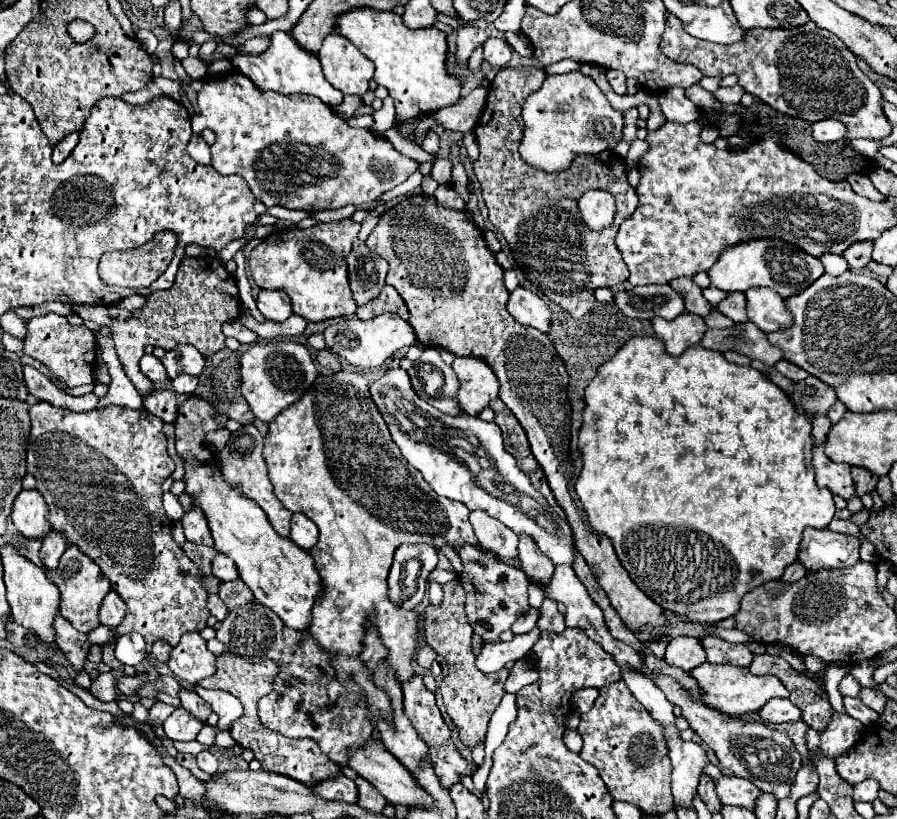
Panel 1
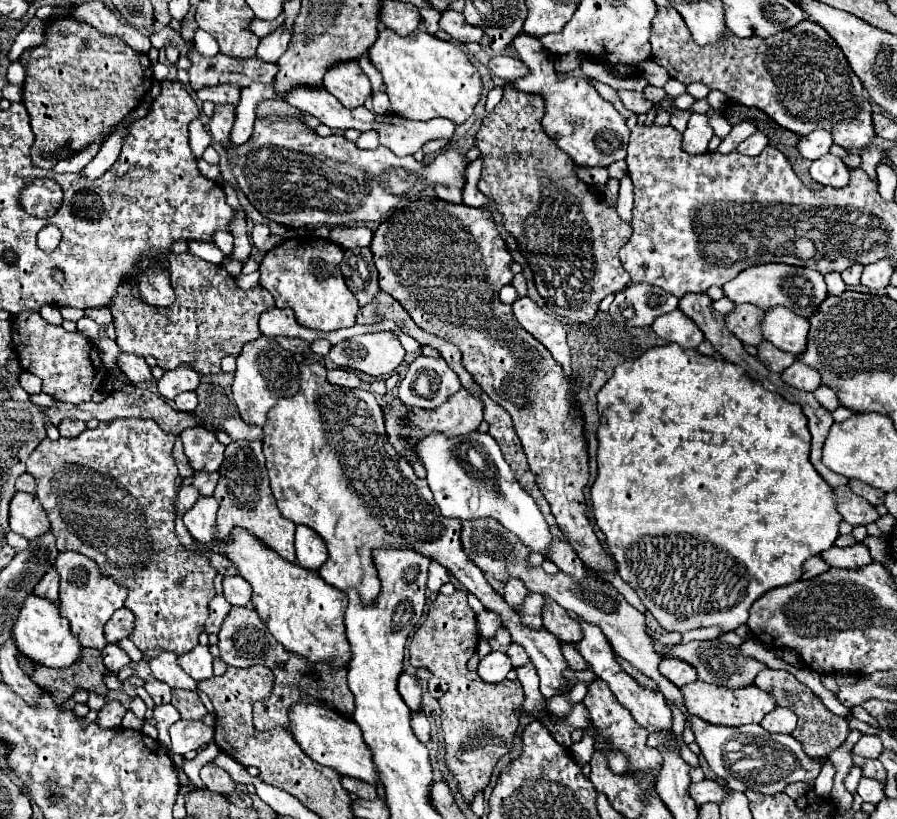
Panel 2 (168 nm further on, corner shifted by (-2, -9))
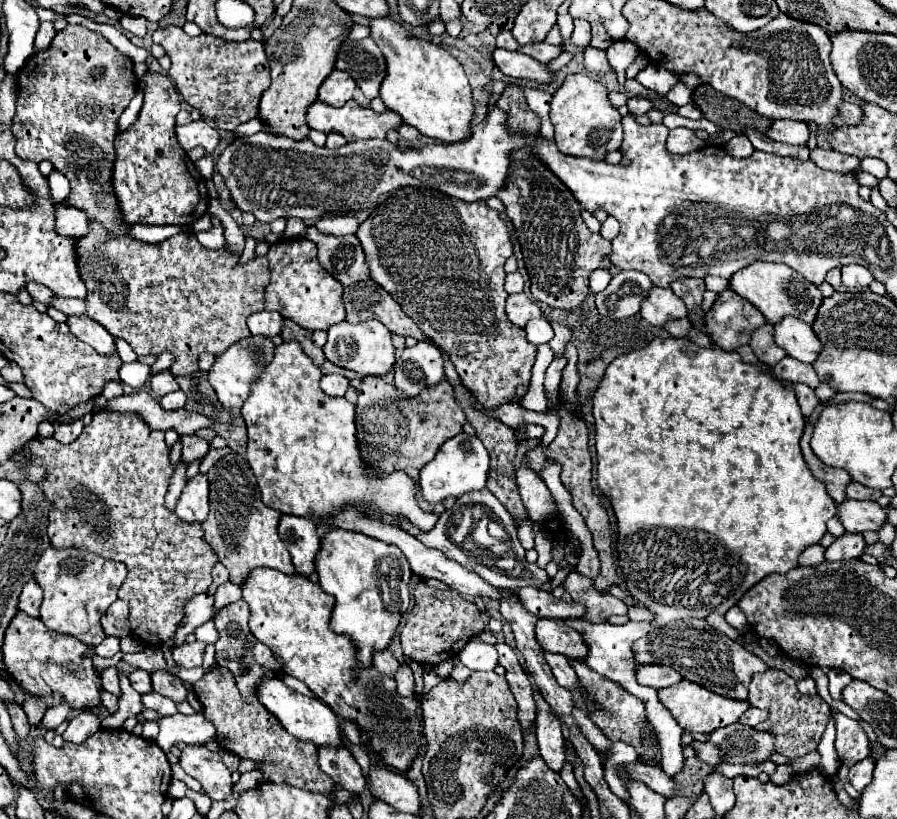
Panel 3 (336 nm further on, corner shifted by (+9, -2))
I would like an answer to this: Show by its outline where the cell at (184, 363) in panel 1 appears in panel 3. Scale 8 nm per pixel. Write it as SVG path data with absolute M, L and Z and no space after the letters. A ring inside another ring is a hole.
M164 369L164 371L154 373L150 377L150 387L152 387L152 393L160 399L166 393L172 393L174 389L178 389L178 383L176 383L176 377L172 375L172 371L170 369Z

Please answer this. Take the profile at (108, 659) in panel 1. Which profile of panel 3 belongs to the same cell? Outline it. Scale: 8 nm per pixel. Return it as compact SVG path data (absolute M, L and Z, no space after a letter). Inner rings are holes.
M106 637L100 645L94 647L94 651L100 657L114 657L120 651L120 639L118 637Z

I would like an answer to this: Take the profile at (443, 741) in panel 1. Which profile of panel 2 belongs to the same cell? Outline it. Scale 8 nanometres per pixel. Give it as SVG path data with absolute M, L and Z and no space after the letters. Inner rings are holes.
M401 672L399 678L399 694L405 700L405 704L411 710L419 710L421 708L421 686L419 680L407 672Z

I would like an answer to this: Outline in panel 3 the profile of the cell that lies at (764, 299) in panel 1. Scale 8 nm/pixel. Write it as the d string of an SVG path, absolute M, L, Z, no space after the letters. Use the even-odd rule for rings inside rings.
M792 315L774 323L774 343L786 349L790 357L804 363L814 363L818 351L822 351L822 343L814 335L812 327Z

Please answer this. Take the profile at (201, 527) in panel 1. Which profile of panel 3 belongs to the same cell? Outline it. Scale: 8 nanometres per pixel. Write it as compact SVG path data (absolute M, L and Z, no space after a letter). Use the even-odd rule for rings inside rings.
M196 475L190 479L182 491L178 507L174 513L184 523L202 523L208 517L209 507L209 481L206 475Z

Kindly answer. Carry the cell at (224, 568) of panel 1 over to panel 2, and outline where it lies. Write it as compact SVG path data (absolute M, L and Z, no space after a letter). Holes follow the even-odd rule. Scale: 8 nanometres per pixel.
M229 576L223 580L223 596L231 606L247 606L251 602L251 586L241 576Z

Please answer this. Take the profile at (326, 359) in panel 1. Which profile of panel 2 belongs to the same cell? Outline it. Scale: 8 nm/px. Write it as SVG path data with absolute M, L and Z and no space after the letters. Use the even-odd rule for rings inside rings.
M335 368L335 370L329 370L327 372L327 380L331 384L337 384L337 386L345 386L345 388L357 388L361 384L359 376L353 374L353 372L347 372L347 370L341 370L341 368Z

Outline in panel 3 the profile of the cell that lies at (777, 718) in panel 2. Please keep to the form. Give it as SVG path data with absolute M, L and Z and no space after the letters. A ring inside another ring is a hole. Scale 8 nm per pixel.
M750 707L750 709L748 709L744 715L742 715L740 723L750 725L750 727L756 727L758 723L762 723L762 721L766 721L766 719L768 719L768 713L766 713L766 711L756 709L756 707Z

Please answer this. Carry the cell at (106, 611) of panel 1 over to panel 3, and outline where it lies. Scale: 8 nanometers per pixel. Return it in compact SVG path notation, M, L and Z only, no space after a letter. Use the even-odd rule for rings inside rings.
M116 599L106 613L102 615L102 627L106 635L114 635L114 637L126 637L130 635L130 623L128 623L128 603Z

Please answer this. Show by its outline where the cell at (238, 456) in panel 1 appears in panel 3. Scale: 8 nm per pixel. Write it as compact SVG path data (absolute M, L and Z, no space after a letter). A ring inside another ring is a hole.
M232 451L214 463L214 467L208 471L208 481L210 515L202 523L204 541L218 555L220 563L228 569L230 581L240 585L246 579L248 571L252 571L254 567L272 567L288 575L294 573L290 553L278 537L278 521L282 513L262 503L256 477L248 461Z

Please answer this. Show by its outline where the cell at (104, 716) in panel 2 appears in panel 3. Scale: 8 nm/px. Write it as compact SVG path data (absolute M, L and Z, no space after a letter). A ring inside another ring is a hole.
M80 711L70 723L68 729L64 731L64 741L72 741L72 743L82 743L84 739L88 739L94 731L100 729L100 717L92 711Z

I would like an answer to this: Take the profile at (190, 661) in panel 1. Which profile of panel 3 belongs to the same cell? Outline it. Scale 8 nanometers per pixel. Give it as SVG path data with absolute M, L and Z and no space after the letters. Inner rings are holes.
M194 641L194 643L184 643L172 649L172 657L176 661L176 665L180 667L198 667L202 665L202 655L204 655L204 647L206 643Z

